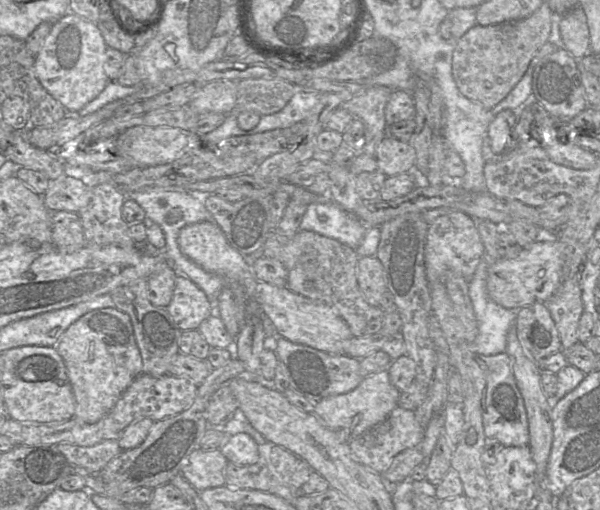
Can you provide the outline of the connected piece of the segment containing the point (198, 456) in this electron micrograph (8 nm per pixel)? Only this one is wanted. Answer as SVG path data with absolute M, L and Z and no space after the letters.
M197 449L189 456L180 475L197 491L224 486L227 463L220 449Z

